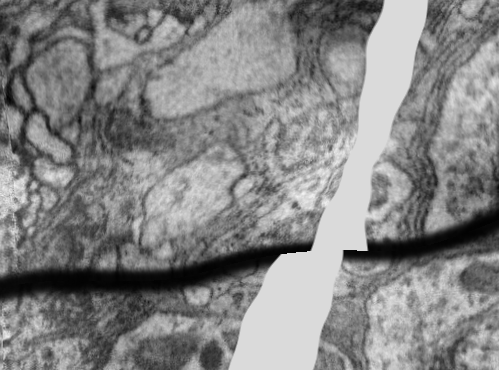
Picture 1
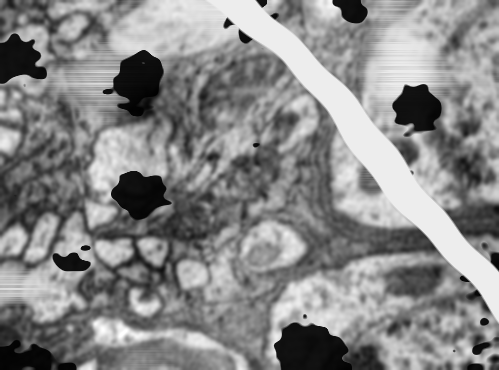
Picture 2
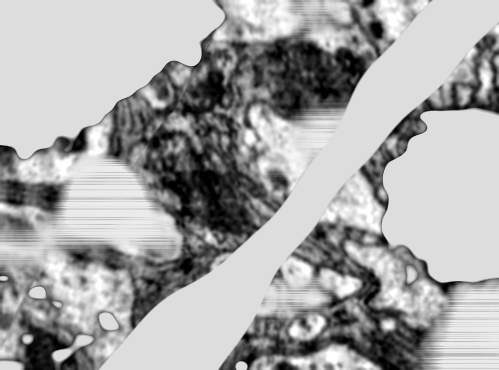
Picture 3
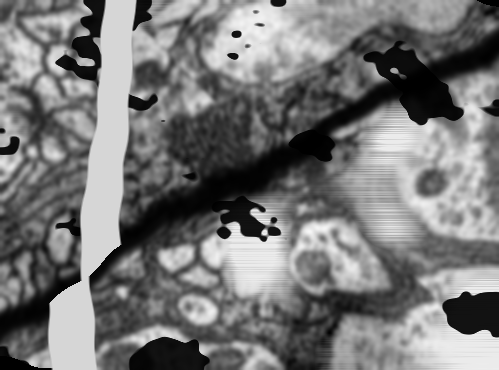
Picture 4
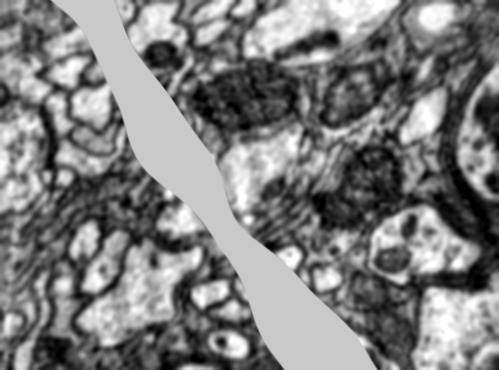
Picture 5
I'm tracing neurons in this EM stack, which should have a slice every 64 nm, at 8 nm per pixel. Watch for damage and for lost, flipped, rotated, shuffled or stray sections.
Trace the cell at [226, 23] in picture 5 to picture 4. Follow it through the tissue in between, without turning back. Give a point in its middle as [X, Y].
[165, 39]

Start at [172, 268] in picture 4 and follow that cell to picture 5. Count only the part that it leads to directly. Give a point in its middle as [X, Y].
[214, 292]

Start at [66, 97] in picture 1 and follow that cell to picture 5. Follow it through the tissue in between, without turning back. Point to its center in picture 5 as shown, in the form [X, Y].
[158, 40]

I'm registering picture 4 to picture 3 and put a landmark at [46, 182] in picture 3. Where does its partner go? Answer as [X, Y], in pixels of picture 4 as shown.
[437, 239]

